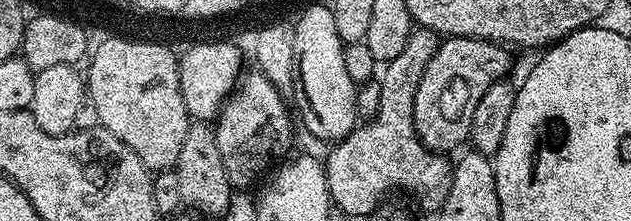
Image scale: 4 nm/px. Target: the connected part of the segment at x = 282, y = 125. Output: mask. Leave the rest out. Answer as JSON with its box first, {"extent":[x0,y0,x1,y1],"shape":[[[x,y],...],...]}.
{"extent":[214,70,294,190],"shape":[[[252,70],[247,76],[248,73],[225,100],[214,124],[222,166],[226,166],[228,181],[236,190],[250,187],[261,175],[260,180],[273,165],[289,155],[288,147],[291,149],[294,144],[294,116],[284,105],[287,104],[285,96],[259,70]]]}

